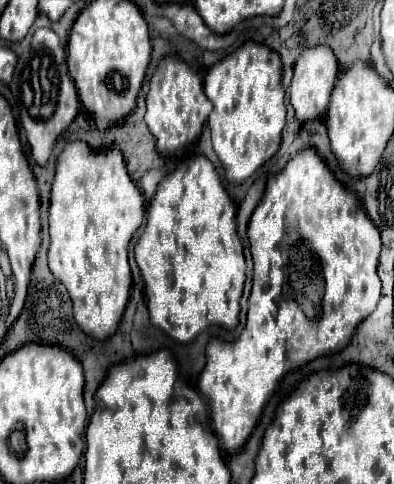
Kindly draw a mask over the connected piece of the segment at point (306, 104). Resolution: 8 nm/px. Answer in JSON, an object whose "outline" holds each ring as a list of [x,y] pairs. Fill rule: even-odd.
{"outline":[[[312,47],[312,49],[302,51],[302,55],[298,57],[298,61],[294,65],[294,77],[292,77],[292,85],[290,85],[290,101],[296,111],[298,121],[306,123],[312,119],[320,119],[326,113],[330,93],[334,89],[338,73],[340,73],[338,59],[330,51],[330,47]]]}

